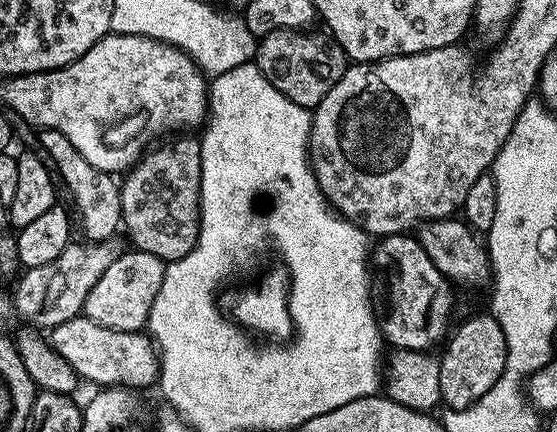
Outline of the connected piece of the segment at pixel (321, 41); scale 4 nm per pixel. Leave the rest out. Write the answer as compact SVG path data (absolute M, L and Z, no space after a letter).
M277 29L267 33L257 42L256 64L258 70L268 79L268 83L272 83L272 87L276 87L276 91L280 91L280 95L292 99L292 103L296 103L300 107L313 110L314 106L320 103L320 99L324 99L324 95L328 95L328 91L332 91L332 87L344 75L344 71L348 68L348 58L342 48L338 46L338 42L327 36L325 32L322 32L323 34L310 32L314 31Z

